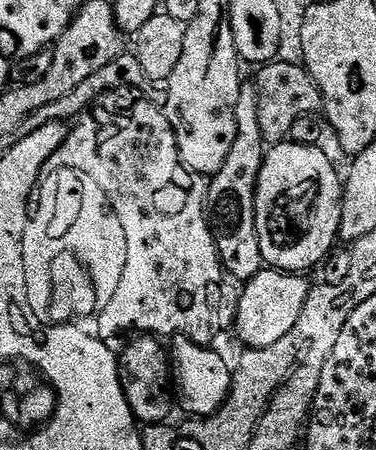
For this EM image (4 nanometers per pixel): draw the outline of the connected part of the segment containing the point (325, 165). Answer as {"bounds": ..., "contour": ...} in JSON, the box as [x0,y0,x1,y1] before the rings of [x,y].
{"bounds":[254,141,343,273],"contour":[[[283,141],[280,143],[273,144],[267,150],[265,159],[262,160],[262,167],[258,170],[258,188],[254,194],[254,212],[256,213],[256,229],[258,230],[258,240],[260,241],[260,253],[262,254],[263,260],[271,268],[280,270],[282,272],[289,273],[306,273],[309,272],[309,267],[316,268],[335,250],[336,240],[338,236],[338,226],[341,223],[341,209],[342,209],[342,195],[343,195],[343,176],[338,176],[336,168],[330,164],[330,159],[321,151],[322,147],[306,146],[304,144],[298,144],[291,141]]]}

